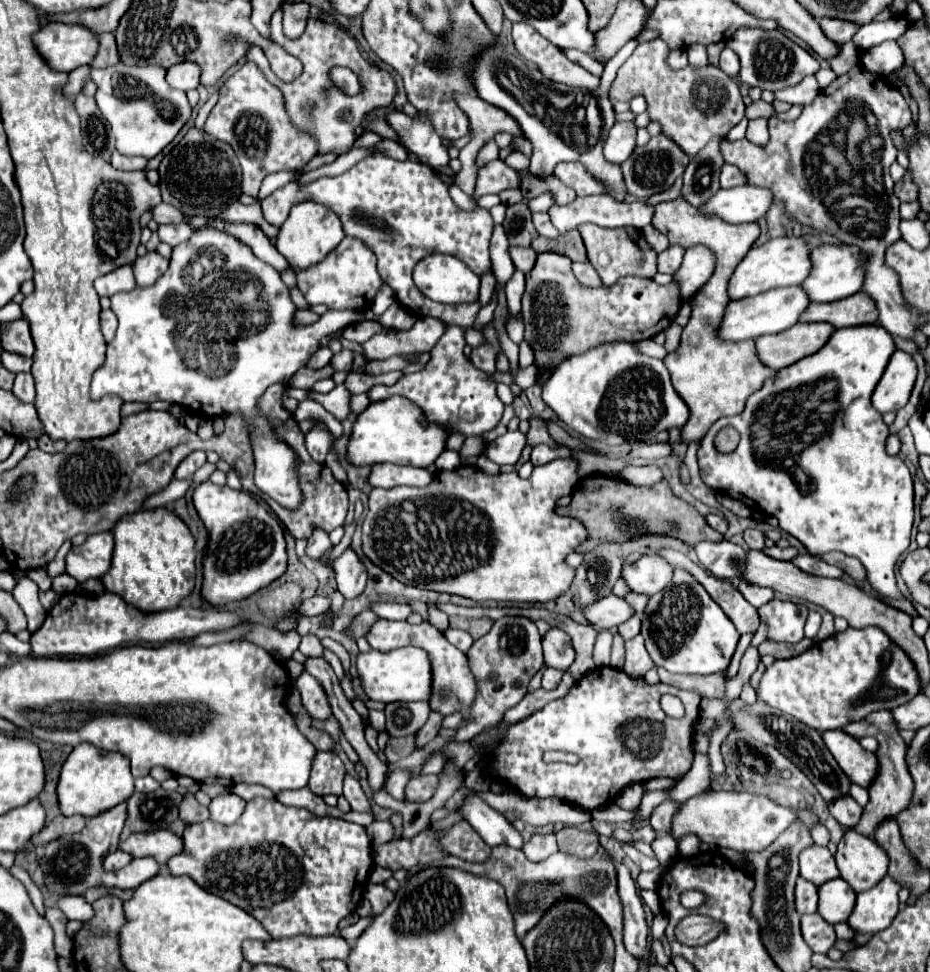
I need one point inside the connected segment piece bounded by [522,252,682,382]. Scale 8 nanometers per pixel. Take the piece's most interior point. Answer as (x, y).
(561, 319)

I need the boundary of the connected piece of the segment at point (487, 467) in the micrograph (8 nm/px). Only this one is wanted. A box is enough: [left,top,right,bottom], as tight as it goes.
[476,450,500,474]

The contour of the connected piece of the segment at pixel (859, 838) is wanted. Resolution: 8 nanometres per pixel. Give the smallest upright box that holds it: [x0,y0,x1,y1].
[836,830,888,892]

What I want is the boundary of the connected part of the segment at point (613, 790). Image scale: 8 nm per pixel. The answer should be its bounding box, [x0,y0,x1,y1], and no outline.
[488,666,700,810]

